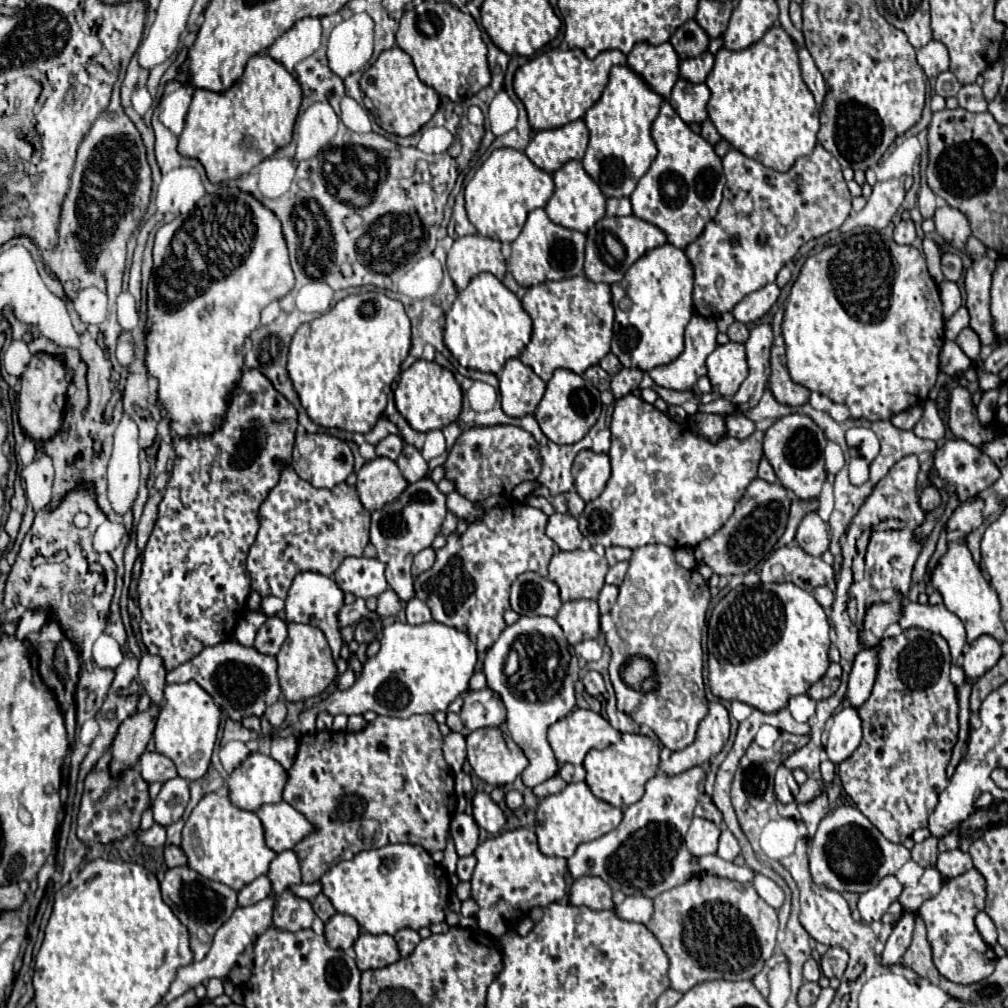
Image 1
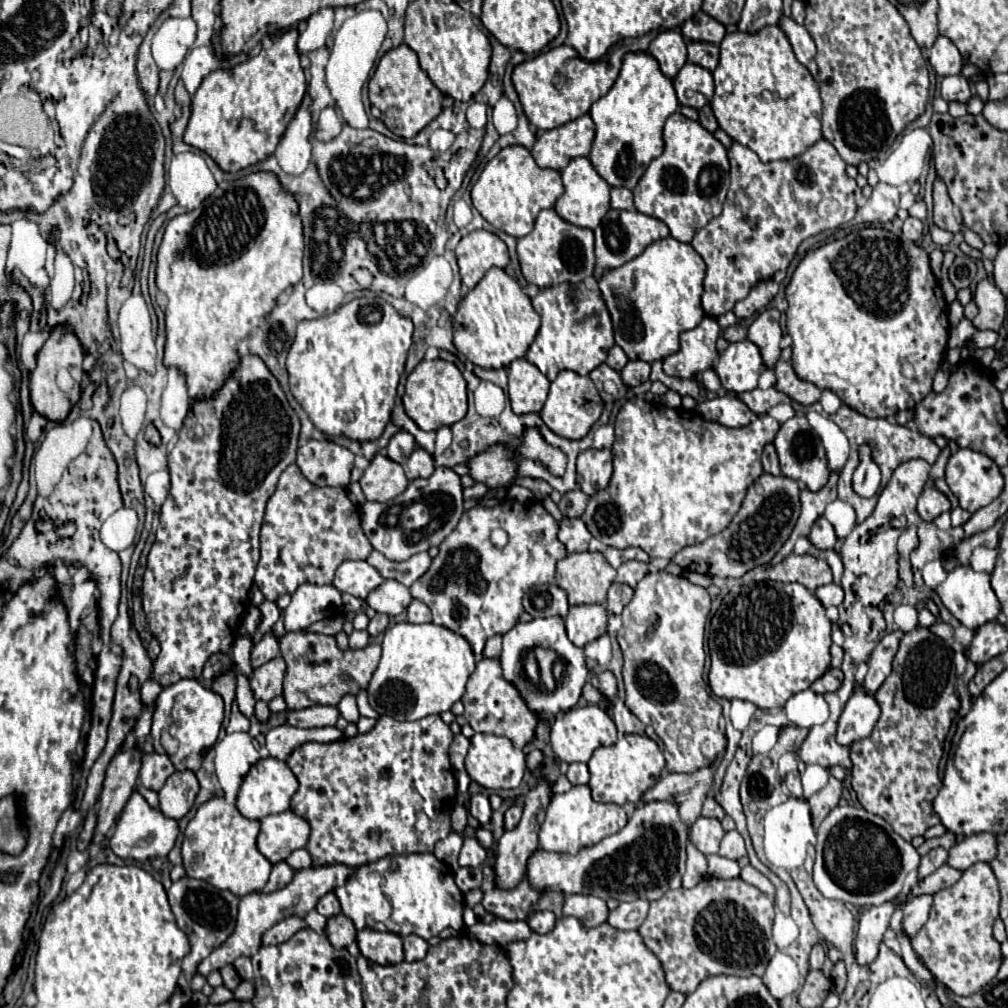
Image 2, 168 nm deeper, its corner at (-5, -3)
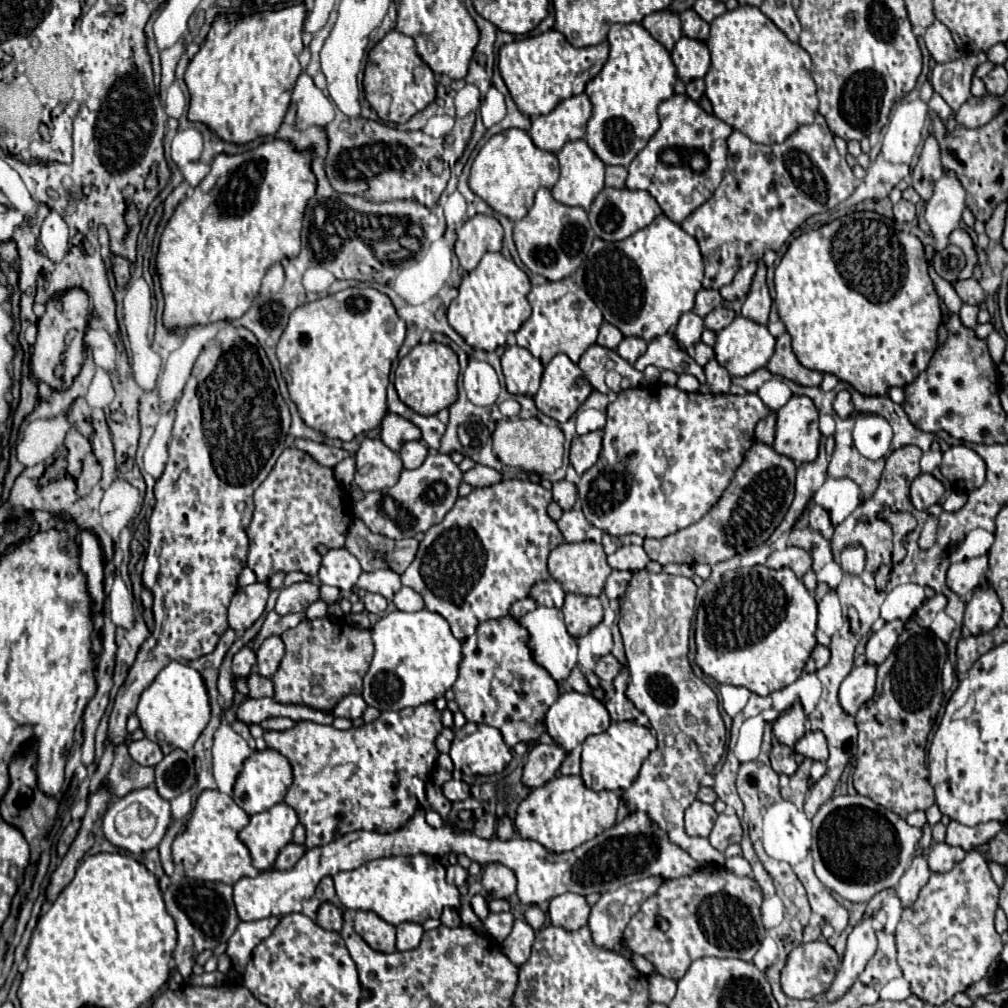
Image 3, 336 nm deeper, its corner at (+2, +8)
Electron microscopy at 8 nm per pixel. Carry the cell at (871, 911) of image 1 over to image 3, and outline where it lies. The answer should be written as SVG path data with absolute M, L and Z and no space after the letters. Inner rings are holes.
M862 918L848 936L842 966L840 966L830 990L826 992L826 998L830 1002L840 998L852 986L852 982L864 970L866 962L874 956L874 952L876 952L876 934L872 928L872 918Z

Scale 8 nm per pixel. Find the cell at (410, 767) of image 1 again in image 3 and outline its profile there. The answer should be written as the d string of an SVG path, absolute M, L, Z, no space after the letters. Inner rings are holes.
M430 702L418 708L404 708L398 712L382 712L378 720L360 728L336 730L334 726L320 726L314 722L298 722L284 732L264 732L268 748L288 758L294 770L294 782L284 798L306 828L306 848L324 846L354 830L372 830L390 834L404 828L426 802L426 786L432 782L432 770L438 760L436 736L442 732L442 714Z

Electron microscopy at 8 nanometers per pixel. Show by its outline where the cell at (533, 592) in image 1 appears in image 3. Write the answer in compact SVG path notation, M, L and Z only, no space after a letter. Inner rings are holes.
M544 580L530 588L530 598L542 606L560 606L564 600L564 590L556 580Z

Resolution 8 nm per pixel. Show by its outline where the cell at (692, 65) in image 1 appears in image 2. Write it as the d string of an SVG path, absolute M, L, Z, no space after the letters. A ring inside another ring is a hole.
M689 41L689 61L713 71L719 63L719 47L705 41Z

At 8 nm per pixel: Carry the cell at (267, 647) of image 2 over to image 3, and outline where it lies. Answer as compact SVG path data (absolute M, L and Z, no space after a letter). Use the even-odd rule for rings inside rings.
M246 644L242 650L236 652L234 662L232 662L232 672L234 676L248 676L252 672L252 666L256 662L256 652L254 648L250 648L250 644Z

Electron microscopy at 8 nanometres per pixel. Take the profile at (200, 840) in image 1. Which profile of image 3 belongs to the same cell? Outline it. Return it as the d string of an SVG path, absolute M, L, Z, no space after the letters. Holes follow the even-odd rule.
M204 790L186 822L184 832L174 838L172 856L176 864L184 866L186 876L196 880L234 884L242 876L258 876L260 870L252 866L250 850L238 840L238 832L250 822L250 816L228 796L218 790Z

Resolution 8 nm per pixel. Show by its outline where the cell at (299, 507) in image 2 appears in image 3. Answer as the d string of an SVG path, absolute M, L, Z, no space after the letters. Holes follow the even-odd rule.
M286 448L268 478L256 488L254 492L254 518L246 530L250 538L250 550L248 550L248 568L256 574L258 582L268 582L278 572L304 572L308 576L318 574L318 564L322 562L322 556L318 554L318 546L324 544L328 548L344 548L346 544L346 532L354 520L352 514L352 502L342 488L342 484L334 478L334 472L326 466L320 466L314 462L308 454Z

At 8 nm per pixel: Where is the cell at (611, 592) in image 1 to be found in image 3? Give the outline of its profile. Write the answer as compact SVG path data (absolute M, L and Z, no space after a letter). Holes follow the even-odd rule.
M614 570L608 576L606 586L604 586L604 592L606 592L608 600L618 600L624 594L624 590L626 590L626 586L630 582L630 576L632 576L630 572L620 572L620 570Z

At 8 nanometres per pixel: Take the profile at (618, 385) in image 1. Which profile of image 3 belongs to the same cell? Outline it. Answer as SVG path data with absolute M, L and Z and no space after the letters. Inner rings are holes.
M624 338L620 342L620 346L616 348L616 352L618 352L618 356L622 356L630 364L634 364L638 360L638 356L642 356L646 352L646 342L642 338Z

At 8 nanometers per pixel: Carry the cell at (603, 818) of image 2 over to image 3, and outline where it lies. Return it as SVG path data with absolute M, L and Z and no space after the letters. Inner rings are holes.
M558 776L526 796L514 824L522 838L536 840L550 852L566 852L608 830L616 822L618 804L618 794L610 790L594 792L584 786L580 776Z

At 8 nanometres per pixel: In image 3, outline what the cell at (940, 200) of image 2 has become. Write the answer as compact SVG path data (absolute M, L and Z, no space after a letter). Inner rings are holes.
M928 136L920 160L912 172L912 186L926 202L934 194L934 184L942 178L942 164L940 164L940 150L934 136Z

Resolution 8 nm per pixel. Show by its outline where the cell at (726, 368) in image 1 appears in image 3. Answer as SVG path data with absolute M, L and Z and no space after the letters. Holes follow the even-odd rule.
M736 316L730 326L718 332L714 354L730 376L750 376L768 364L774 344L776 340L768 328Z

